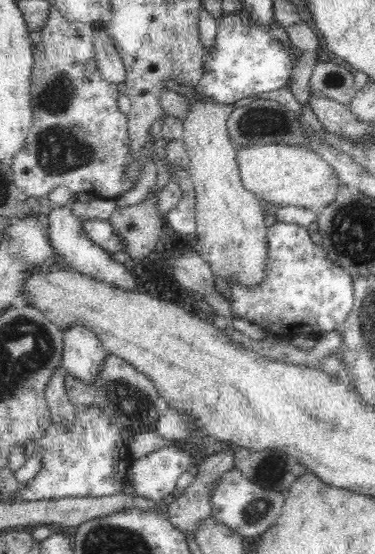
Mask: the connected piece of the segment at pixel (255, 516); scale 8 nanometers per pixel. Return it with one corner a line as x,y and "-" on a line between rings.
234,467
222,474
211,489
211,517
242,537
262,535
276,523
282,513
287,494
282,491
264,489
244,477
242,471

